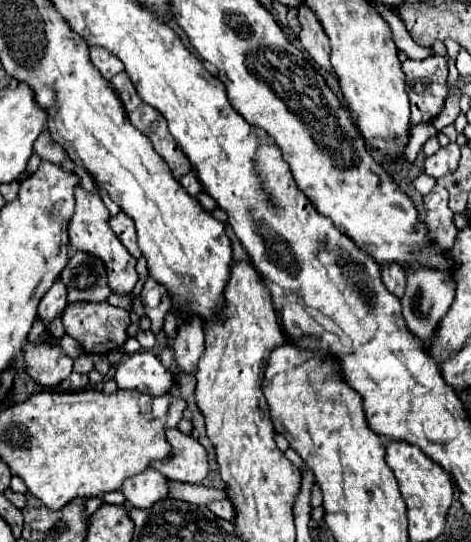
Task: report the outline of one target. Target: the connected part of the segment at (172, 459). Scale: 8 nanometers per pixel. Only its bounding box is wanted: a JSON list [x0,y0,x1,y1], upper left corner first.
[151,429,209,483]

